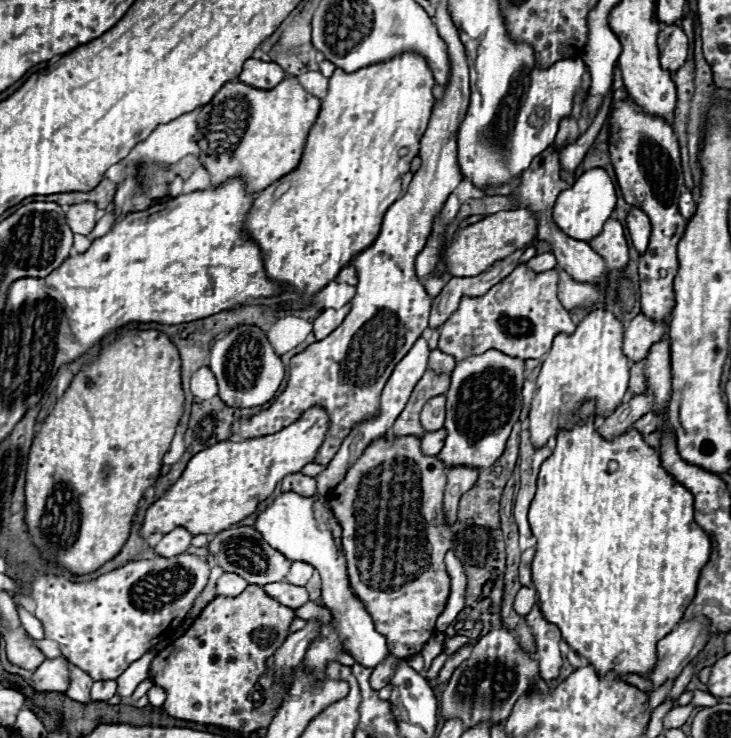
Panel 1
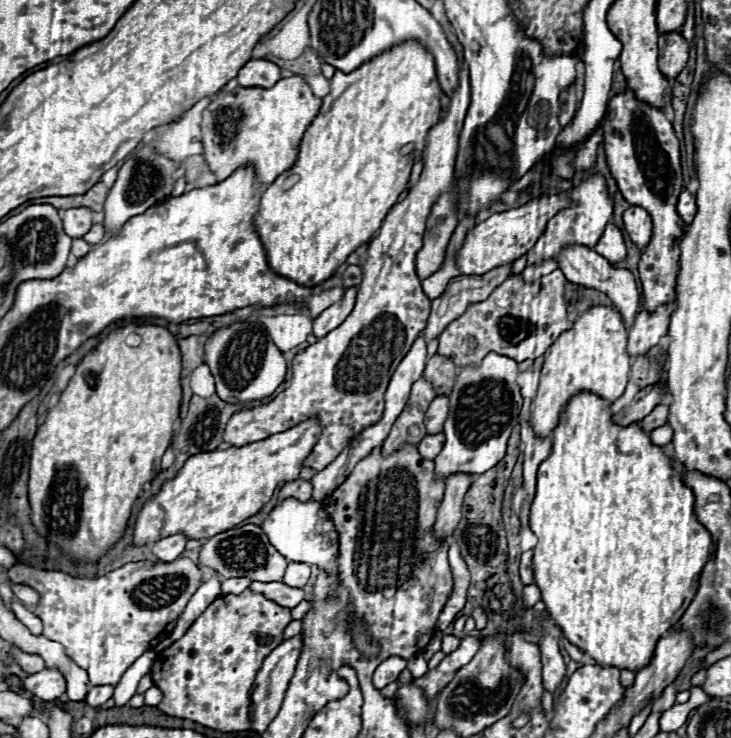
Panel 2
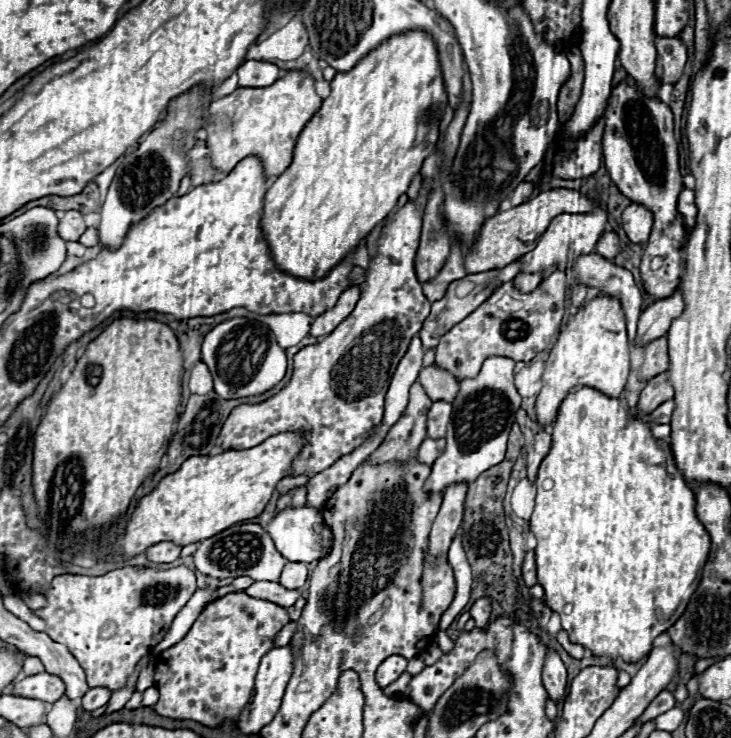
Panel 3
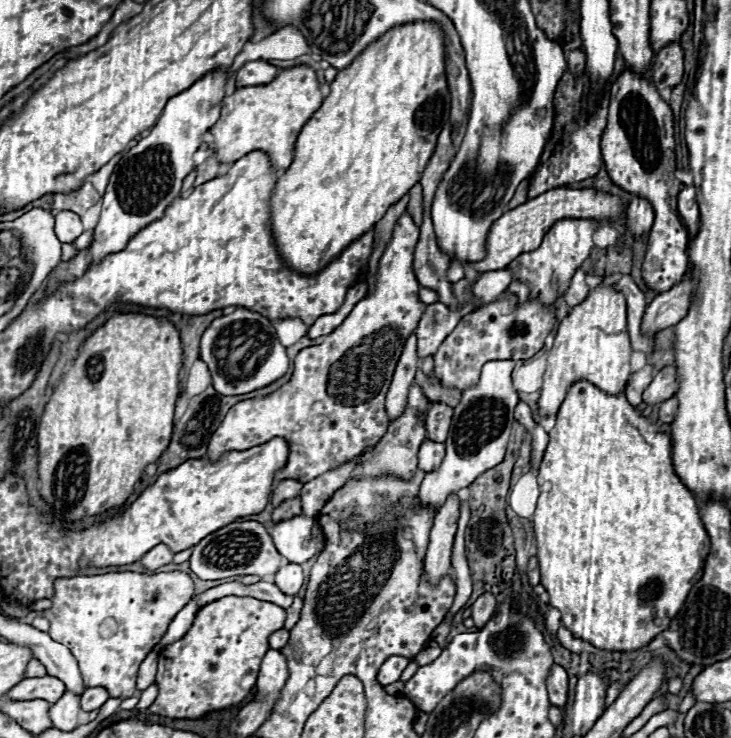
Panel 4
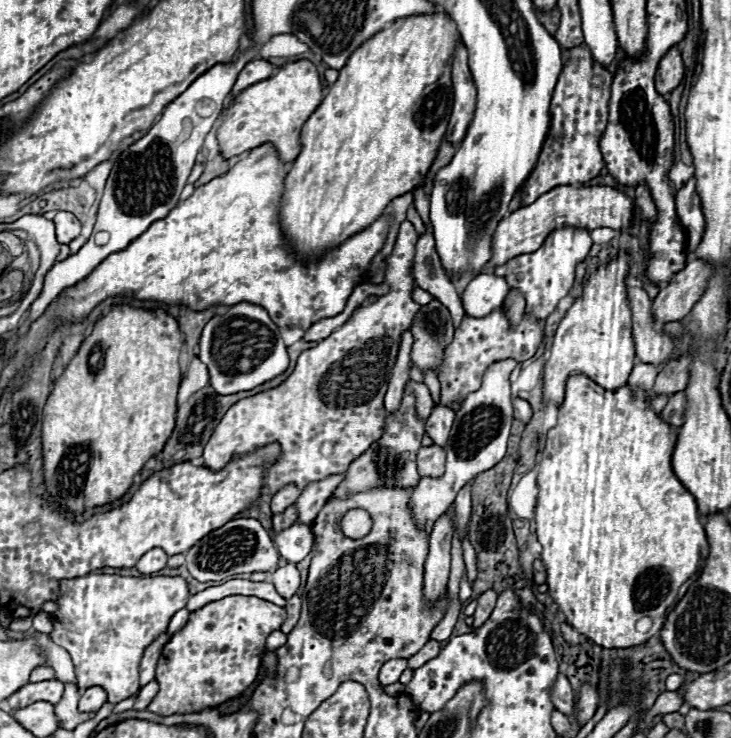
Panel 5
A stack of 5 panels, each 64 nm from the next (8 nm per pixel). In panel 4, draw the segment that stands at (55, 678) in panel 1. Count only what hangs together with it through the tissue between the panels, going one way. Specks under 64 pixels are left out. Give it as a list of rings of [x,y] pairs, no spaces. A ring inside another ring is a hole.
[[[54,676],[44,678],[24,678],[20,684],[16,684],[10,692],[10,700],[32,700],[32,698],[44,698],[48,702],[58,702],[64,694],[64,684]]]

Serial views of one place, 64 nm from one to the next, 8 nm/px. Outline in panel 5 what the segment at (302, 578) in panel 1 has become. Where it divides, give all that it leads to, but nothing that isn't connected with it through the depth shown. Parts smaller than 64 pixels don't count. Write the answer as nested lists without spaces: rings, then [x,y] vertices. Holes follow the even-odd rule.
[[[286,564],[272,574],[272,584],[276,586],[278,594],[288,600],[296,594],[296,590],[300,586],[300,572],[296,570],[294,564]]]

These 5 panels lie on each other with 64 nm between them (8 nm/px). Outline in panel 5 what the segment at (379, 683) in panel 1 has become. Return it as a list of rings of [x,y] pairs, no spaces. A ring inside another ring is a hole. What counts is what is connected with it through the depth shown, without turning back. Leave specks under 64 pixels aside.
[[[392,658],[388,662],[384,662],[384,666],[380,668],[380,684],[386,686],[386,684],[394,684],[398,682],[400,674],[408,668],[408,660],[404,658]]]

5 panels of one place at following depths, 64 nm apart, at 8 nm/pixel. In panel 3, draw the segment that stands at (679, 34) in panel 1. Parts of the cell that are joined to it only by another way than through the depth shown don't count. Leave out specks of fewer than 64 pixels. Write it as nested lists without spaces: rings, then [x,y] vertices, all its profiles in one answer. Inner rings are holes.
[[[658,38],[656,40],[656,78],[660,84],[676,84],[686,64],[686,46],[680,38]]]

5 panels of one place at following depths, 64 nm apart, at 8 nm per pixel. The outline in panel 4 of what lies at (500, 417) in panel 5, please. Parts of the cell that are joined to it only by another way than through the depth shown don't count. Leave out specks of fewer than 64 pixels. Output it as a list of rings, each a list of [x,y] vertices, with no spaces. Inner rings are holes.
[[[492,360],[486,362],[482,368],[482,376],[480,382],[474,388],[468,388],[462,392],[462,400],[460,404],[454,408],[454,418],[452,418],[452,426],[450,426],[450,434],[446,444],[446,458],[442,460],[440,468],[436,472],[430,472],[424,476],[422,484],[420,484],[420,492],[418,492],[418,500],[420,506],[424,508],[432,508],[434,512],[442,508],[442,504],[446,502],[446,498],[450,494],[456,494],[460,488],[470,486],[482,472],[494,468],[496,464],[502,462],[504,454],[506,454],[506,444],[508,444],[508,436],[514,424],[514,406],[518,404],[518,394],[512,388],[512,374],[514,370],[514,360]]]

